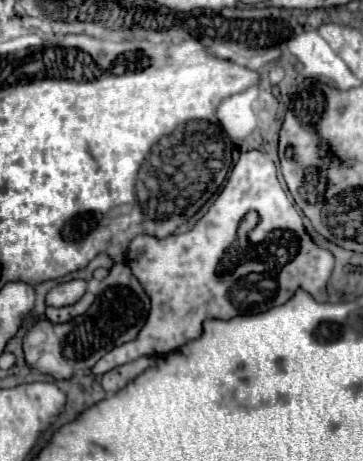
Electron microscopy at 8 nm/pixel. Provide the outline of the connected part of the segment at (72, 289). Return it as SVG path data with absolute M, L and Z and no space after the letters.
M70 280L66 284L58 284L54 286L48 296L46 296L46 304L48 306L54 306L54 308L60 308L60 306L70 306L74 302L78 302L84 292L86 292L86 282L84 280Z

